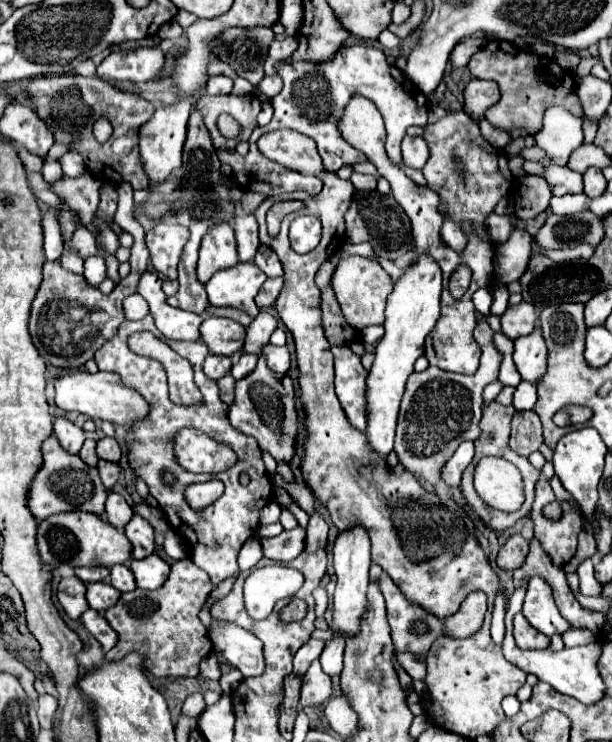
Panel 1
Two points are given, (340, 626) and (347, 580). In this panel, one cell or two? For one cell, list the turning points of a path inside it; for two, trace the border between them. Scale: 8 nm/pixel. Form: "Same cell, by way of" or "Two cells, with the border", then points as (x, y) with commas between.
Same cell, by way of (346, 603)

